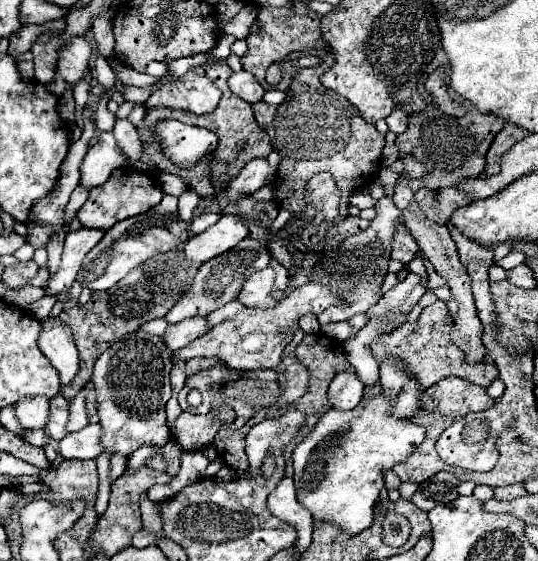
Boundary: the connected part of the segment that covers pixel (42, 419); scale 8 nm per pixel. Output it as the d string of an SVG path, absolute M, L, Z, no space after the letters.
M25 396L15 402L15 416L23 428L43 428L49 418L49 398Z

